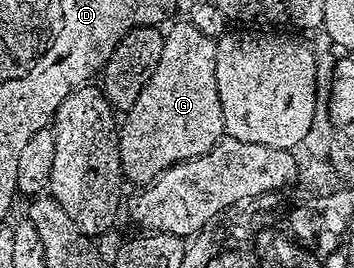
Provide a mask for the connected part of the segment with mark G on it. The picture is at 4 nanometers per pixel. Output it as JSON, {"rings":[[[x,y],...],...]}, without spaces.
{"rings":[[[180,21],[176,27],[166,28],[161,49],[161,61],[157,61],[157,69],[153,69],[153,77],[141,89],[141,97],[133,105],[133,109],[125,112],[124,121],[118,128],[119,163],[123,174],[138,185],[154,183],[163,171],[169,170],[175,163],[184,163],[198,155],[203,155],[213,145],[224,138],[223,110],[221,97],[217,93],[217,69],[215,68],[216,40],[205,37],[201,29],[193,29],[193,25]]]}

